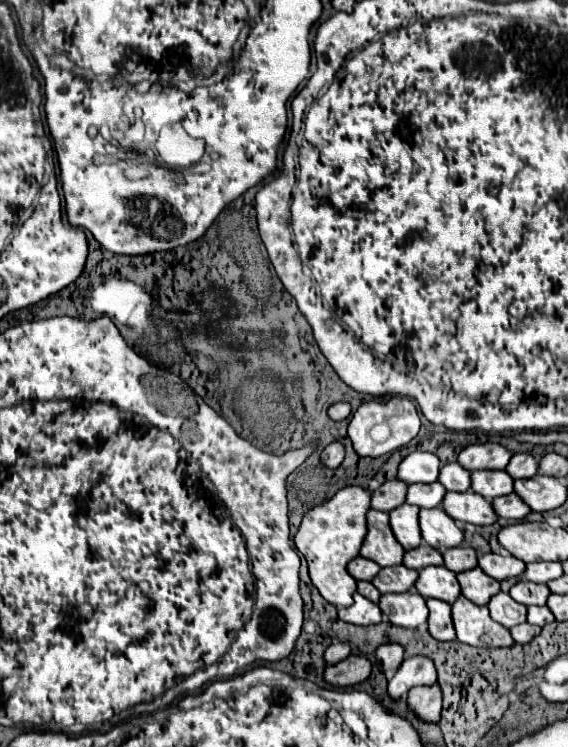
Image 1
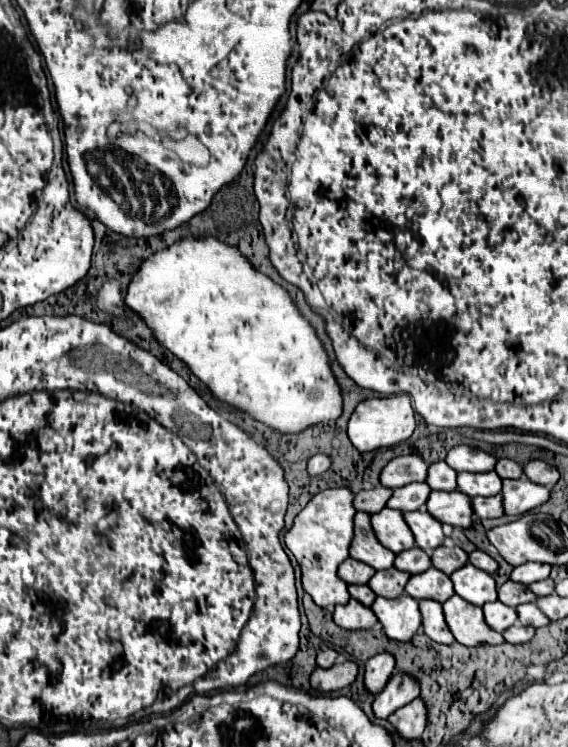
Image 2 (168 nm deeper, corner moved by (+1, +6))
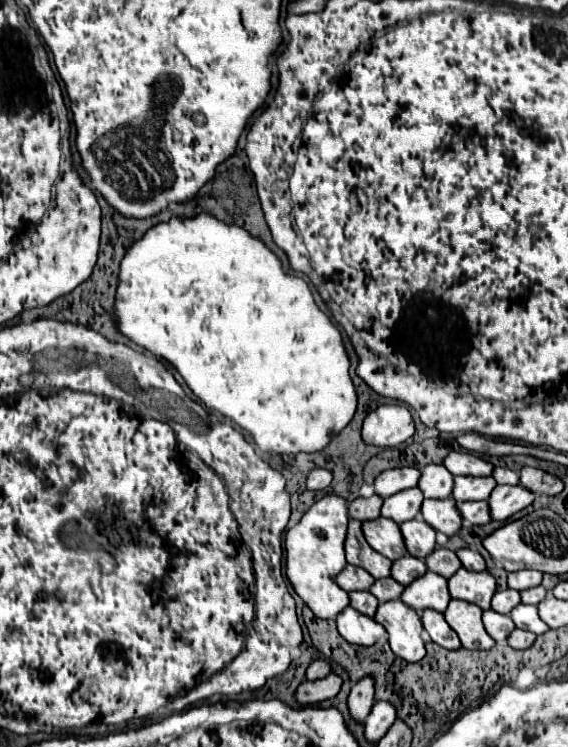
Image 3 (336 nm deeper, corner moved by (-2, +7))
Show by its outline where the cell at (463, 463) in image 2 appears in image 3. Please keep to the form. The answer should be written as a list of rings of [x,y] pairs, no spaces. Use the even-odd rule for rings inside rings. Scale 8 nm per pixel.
[[[451,451],[445,457],[445,467],[453,475],[475,475],[475,477],[487,477],[493,473],[493,465],[475,453],[469,451]]]

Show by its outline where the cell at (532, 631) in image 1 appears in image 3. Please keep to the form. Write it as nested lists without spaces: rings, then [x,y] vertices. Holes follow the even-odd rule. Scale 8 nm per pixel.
[[[515,629],[515,631],[507,637],[507,641],[509,641],[509,645],[511,645],[511,647],[515,647],[515,649],[527,649],[527,647],[531,647],[531,645],[533,645],[535,637],[537,637],[535,633]]]

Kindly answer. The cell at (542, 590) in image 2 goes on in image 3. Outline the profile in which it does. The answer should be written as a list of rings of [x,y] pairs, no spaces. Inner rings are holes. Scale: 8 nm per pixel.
[[[537,585],[537,587],[525,589],[521,593],[521,601],[523,603],[529,603],[529,605],[537,605],[537,603],[541,603],[545,599],[545,595],[547,595],[547,589],[543,585]]]

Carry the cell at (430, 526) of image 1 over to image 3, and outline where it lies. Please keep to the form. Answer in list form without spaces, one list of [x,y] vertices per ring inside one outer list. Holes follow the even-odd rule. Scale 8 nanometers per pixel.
[[[421,519],[401,523],[401,533],[405,539],[407,551],[413,557],[425,559],[437,545],[435,543],[435,529],[431,525],[425,525],[425,521],[421,521]]]

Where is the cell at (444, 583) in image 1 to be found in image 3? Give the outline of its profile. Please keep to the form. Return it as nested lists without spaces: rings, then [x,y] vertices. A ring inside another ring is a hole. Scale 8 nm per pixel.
[[[427,571],[417,581],[405,587],[401,601],[419,613],[429,607],[437,611],[445,611],[451,601],[451,595],[447,591],[447,579],[443,579],[433,571]]]

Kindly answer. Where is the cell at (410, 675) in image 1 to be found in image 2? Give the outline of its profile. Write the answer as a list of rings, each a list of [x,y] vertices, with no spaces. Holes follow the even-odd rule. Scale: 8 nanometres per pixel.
[[[394,674],[384,690],[374,698],[372,712],[376,718],[384,720],[400,706],[410,704],[414,698],[418,698],[418,686],[414,686],[414,680],[406,678],[406,674]]]

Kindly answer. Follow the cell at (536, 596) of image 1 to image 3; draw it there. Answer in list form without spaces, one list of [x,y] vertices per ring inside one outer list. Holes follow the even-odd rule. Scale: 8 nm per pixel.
[[[505,589],[505,591],[499,591],[493,595],[493,601],[491,601],[491,609],[495,609],[497,613],[503,613],[503,615],[509,615],[511,609],[515,605],[519,605],[521,599],[519,599],[519,591],[513,591],[513,589]]]

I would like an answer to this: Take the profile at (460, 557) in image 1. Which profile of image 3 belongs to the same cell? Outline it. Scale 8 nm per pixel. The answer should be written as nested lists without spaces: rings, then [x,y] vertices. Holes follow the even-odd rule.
[[[437,547],[431,555],[425,557],[425,563],[427,563],[429,571],[439,573],[445,579],[449,579],[461,567],[457,553],[451,549],[445,549],[445,547]]]

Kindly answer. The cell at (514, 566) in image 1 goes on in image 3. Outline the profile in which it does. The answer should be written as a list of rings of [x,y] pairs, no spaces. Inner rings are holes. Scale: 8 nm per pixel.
[[[459,549],[457,551],[461,563],[465,569],[471,569],[471,571],[485,571],[487,565],[485,565],[485,559],[481,557],[481,553],[477,551],[471,551],[471,549]]]

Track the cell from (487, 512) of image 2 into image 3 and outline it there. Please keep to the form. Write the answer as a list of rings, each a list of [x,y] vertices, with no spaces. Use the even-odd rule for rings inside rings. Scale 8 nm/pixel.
[[[469,501],[469,503],[459,503],[459,511],[463,519],[471,521],[473,525],[485,525],[491,521],[489,513],[489,503],[487,501]]]

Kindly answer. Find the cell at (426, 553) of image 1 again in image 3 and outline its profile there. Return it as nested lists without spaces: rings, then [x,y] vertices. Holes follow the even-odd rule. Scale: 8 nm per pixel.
[[[405,555],[405,557],[401,557],[401,559],[397,559],[397,561],[393,563],[391,577],[393,577],[395,581],[399,581],[401,585],[409,585],[409,583],[415,581],[417,577],[421,577],[425,571],[427,571],[425,561],[417,559],[417,557],[411,557],[411,555]]]

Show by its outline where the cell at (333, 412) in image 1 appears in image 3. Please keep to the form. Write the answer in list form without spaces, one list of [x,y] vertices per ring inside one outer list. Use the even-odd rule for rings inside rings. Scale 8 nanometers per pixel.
[[[201,213],[185,221],[171,219],[169,223],[159,223],[157,227],[149,229],[139,241],[131,245],[131,249],[121,261],[115,317],[119,323],[119,331],[123,335],[127,335],[137,345],[149,349],[153,355],[169,361],[181,373],[181,377],[191,387],[191,391],[207,405],[207,409],[217,409],[221,415],[229,417],[239,427],[249,431],[255,443],[263,451],[273,451],[273,453],[321,451],[331,441],[331,437],[337,435],[355,415],[357,395],[355,395],[353,381],[349,377],[349,357],[345,353],[341,333],[329,321],[329,317],[315,305],[309,285],[301,277],[285,273],[281,267],[281,261],[259,239],[253,239],[245,229],[235,227],[235,225],[225,225],[207,213]]]

